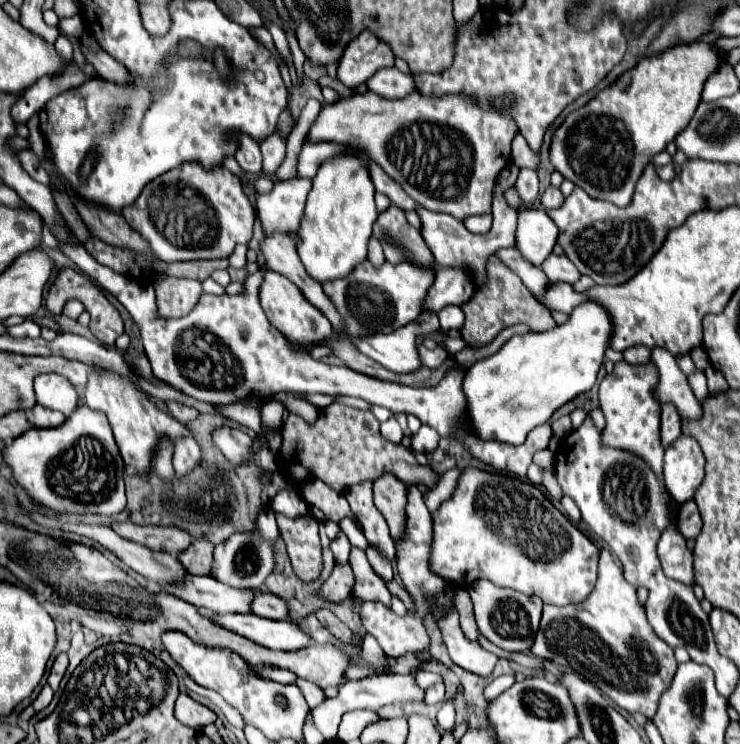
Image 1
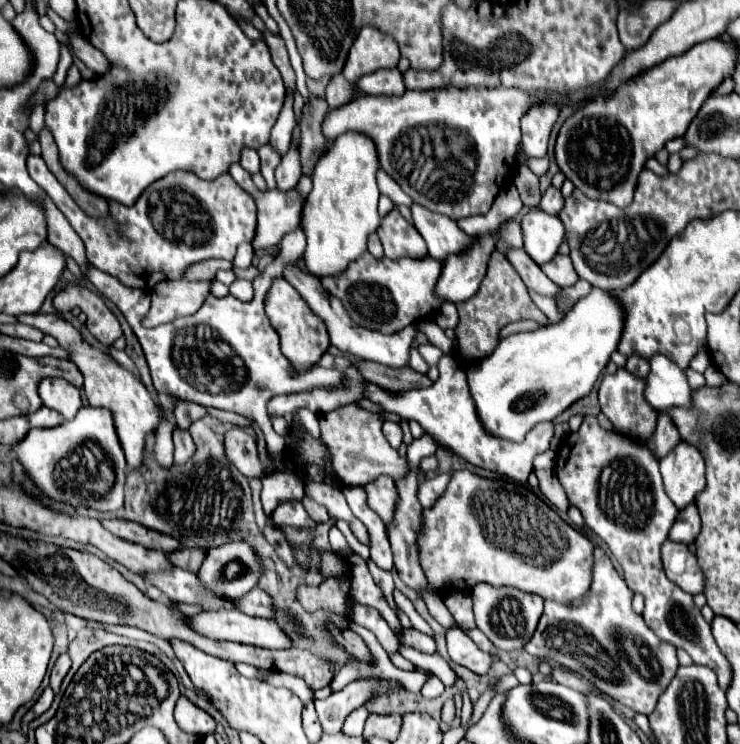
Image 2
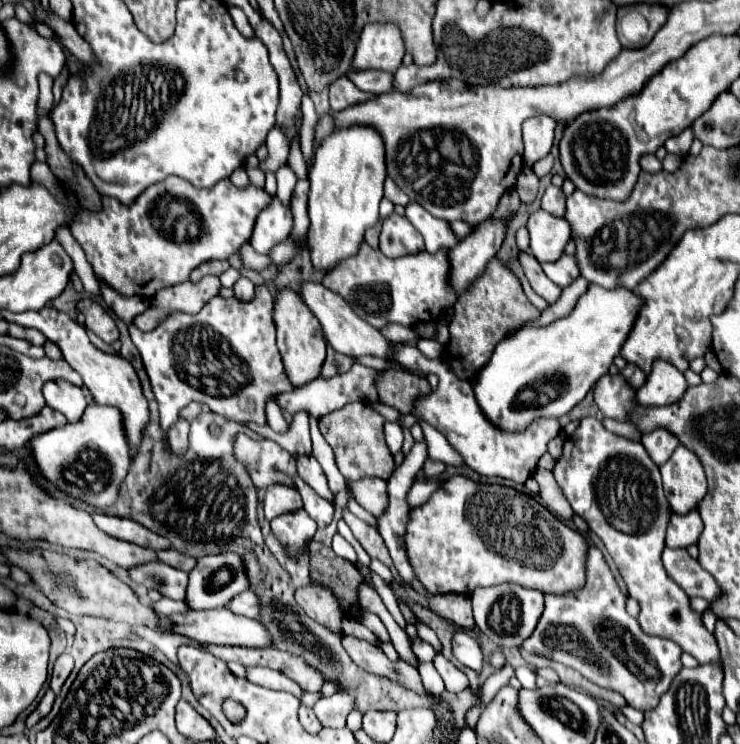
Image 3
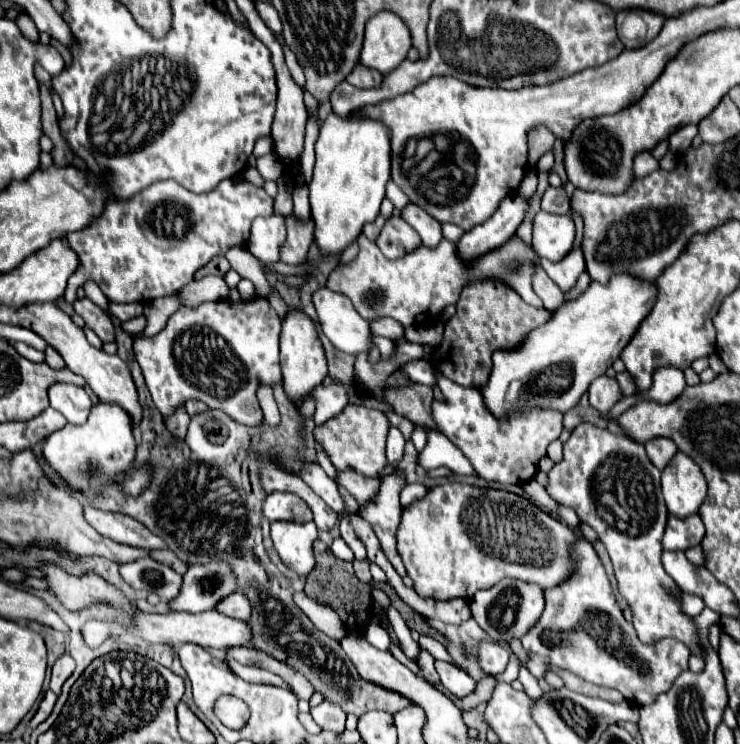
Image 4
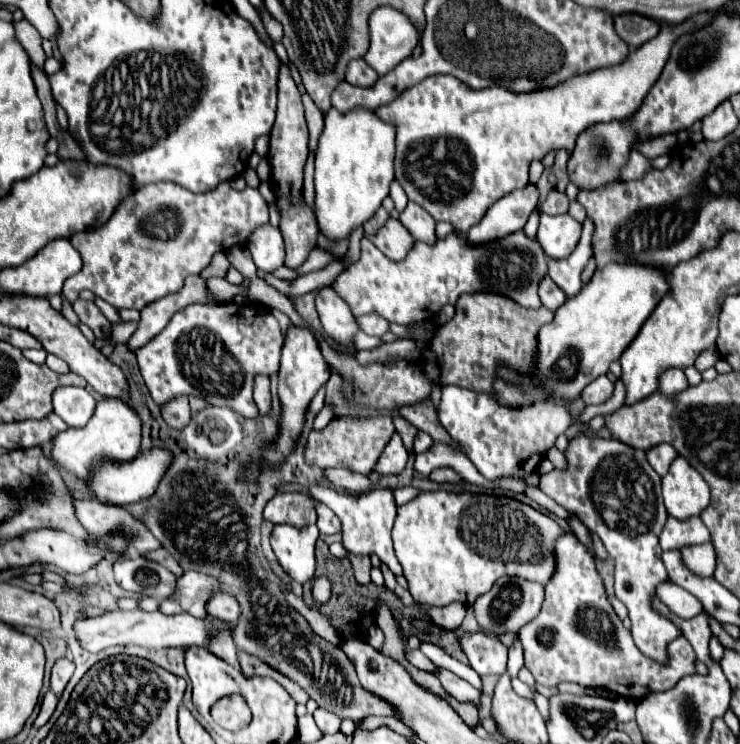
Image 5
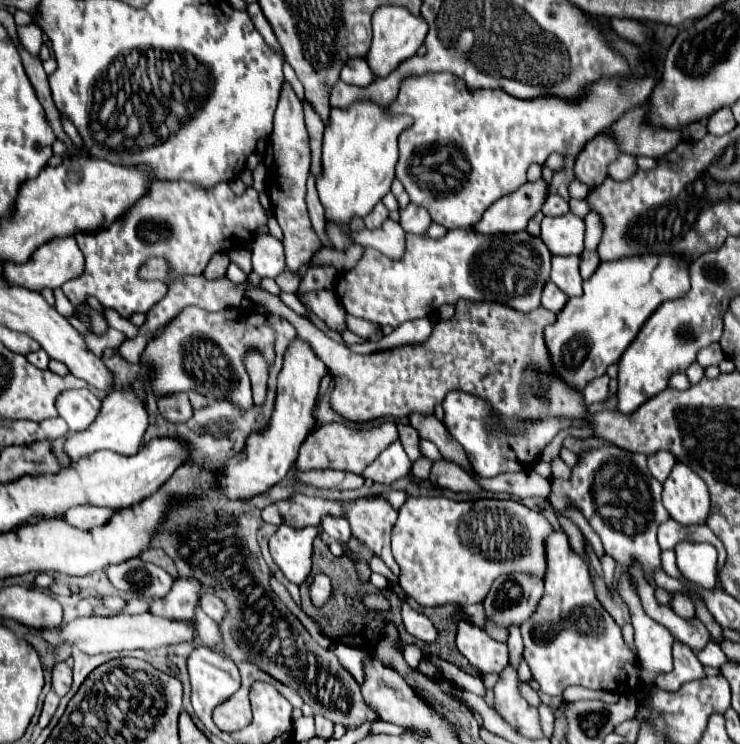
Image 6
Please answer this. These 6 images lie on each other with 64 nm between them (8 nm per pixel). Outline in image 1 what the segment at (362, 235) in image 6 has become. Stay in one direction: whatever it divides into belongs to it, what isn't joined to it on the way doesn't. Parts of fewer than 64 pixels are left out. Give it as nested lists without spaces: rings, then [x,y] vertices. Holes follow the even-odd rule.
[[[392,204],[388,210],[378,214],[372,236],[382,244],[384,256],[390,264],[410,262],[420,268],[436,268],[434,256],[424,244],[422,234],[408,224],[398,206]]]

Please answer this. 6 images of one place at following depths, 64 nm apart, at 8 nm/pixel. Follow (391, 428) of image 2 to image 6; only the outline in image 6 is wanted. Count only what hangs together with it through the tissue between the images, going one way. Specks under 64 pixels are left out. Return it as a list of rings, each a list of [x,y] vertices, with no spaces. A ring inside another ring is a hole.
[[[400,440],[392,442],[364,472],[364,478],[372,478],[374,482],[392,484],[394,480],[406,476],[412,468],[412,460],[406,456]]]

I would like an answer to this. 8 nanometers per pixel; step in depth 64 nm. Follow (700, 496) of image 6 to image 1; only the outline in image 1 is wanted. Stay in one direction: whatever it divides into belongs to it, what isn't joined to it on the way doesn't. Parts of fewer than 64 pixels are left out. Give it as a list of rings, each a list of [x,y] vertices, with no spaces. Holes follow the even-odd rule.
[[[680,434],[664,454],[664,484],[668,494],[682,504],[694,496],[704,480],[704,452],[694,436]]]

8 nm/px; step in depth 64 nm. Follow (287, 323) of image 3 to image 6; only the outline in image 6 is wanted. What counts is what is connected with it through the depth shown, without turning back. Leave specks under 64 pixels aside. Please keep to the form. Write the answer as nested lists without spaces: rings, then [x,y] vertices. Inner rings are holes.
[[[296,338],[288,346],[284,354],[284,366],[278,374],[278,396],[276,396],[276,408],[274,408],[270,426],[264,432],[252,434],[248,438],[244,454],[228,460],[224,472],[220,474],[220,484],[224,486],[228,496],[250,498],[254,494],[262,494],[286,476],[286,472],[290,470],[290,466],[298,456],[300,444],[314,428],[312,410],[316,404],[320,380],[326,374],[328,374],[328,368],[324,366],[322,360],[318,360],[316,352],[306,340]]]

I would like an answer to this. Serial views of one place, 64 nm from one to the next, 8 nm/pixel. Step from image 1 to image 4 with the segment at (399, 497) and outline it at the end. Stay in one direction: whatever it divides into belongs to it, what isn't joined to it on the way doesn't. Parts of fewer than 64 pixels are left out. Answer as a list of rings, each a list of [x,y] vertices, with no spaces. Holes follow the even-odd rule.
[[[338,472],[338,484],[344,486],[356,498],[360,508],[372,504],[378,490],[380,490],[378,478],[366,478],[356,472]]]

